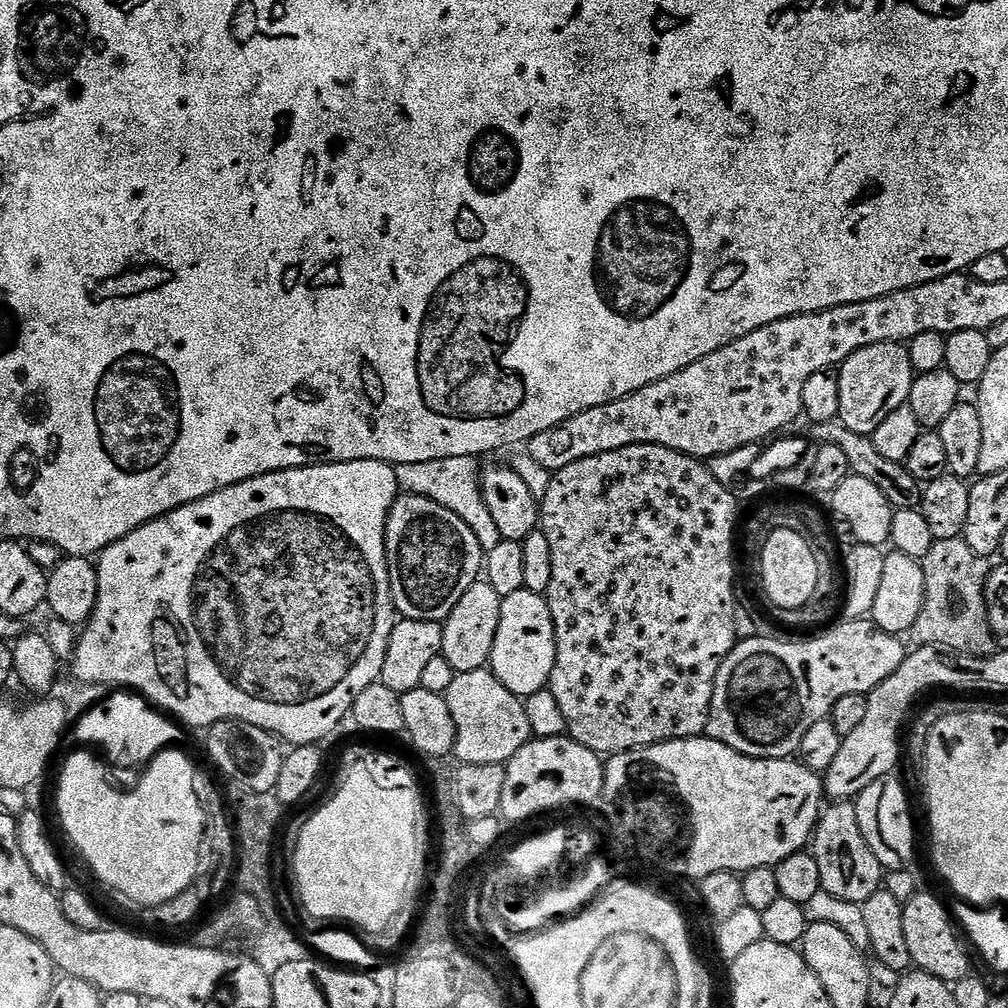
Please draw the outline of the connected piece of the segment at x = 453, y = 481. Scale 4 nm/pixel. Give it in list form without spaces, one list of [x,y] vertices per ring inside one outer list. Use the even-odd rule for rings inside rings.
[[[459,456],[458,458],[438,458],[434,462],[410,462],[397,464],[396,486],[401,493],[409,496],[425,496],[430,502],[438,502],[438,506],[446,506],[450,514],[458,514],[470,530],[474,530],[474,538],[485,552],[498,546],[500,535],[498,526],[494,526],[494,518],[490,518],[490,510],[486,510],[484,490],[482,487],[481,461],[475,456]]]

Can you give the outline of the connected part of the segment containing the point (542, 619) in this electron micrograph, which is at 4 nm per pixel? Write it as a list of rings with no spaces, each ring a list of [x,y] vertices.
[[[528,588],[518,590],[500,601],[502,614],[498,622],[498,634],[494,638],[494,650],[490,670],[515,696],[527,698],[548,687],[548,679],[554,670],[556,635],[547,599]]]

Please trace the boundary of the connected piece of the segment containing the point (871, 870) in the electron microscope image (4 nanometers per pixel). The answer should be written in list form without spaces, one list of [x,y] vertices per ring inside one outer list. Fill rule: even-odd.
[[[832,802],[821,811],[810,839],[810,853],[818,864],[822,891],[834,898],[862,905],[885,883],[886,869],[874,858],[874,850],[870,850],[862,826],[858,826],[855,803]]]

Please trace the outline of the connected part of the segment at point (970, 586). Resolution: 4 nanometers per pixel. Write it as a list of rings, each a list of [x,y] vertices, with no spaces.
[[[946,538],[932,545],[930,554],[926,554],[922,563],[926,594],[922,602],[922,614],[918,614],[918,622],[914,622],[910,633],[913,645],[916,648],[925,648],[935,644],[950,652],[960,652],[963,656],[991,656],[997,651],[998,645],[988,621],[988,603],[984,597],[990,571],[989,557],[974,554],[974,550],[970,550],[970,546],[966,546],[962,538]]]

